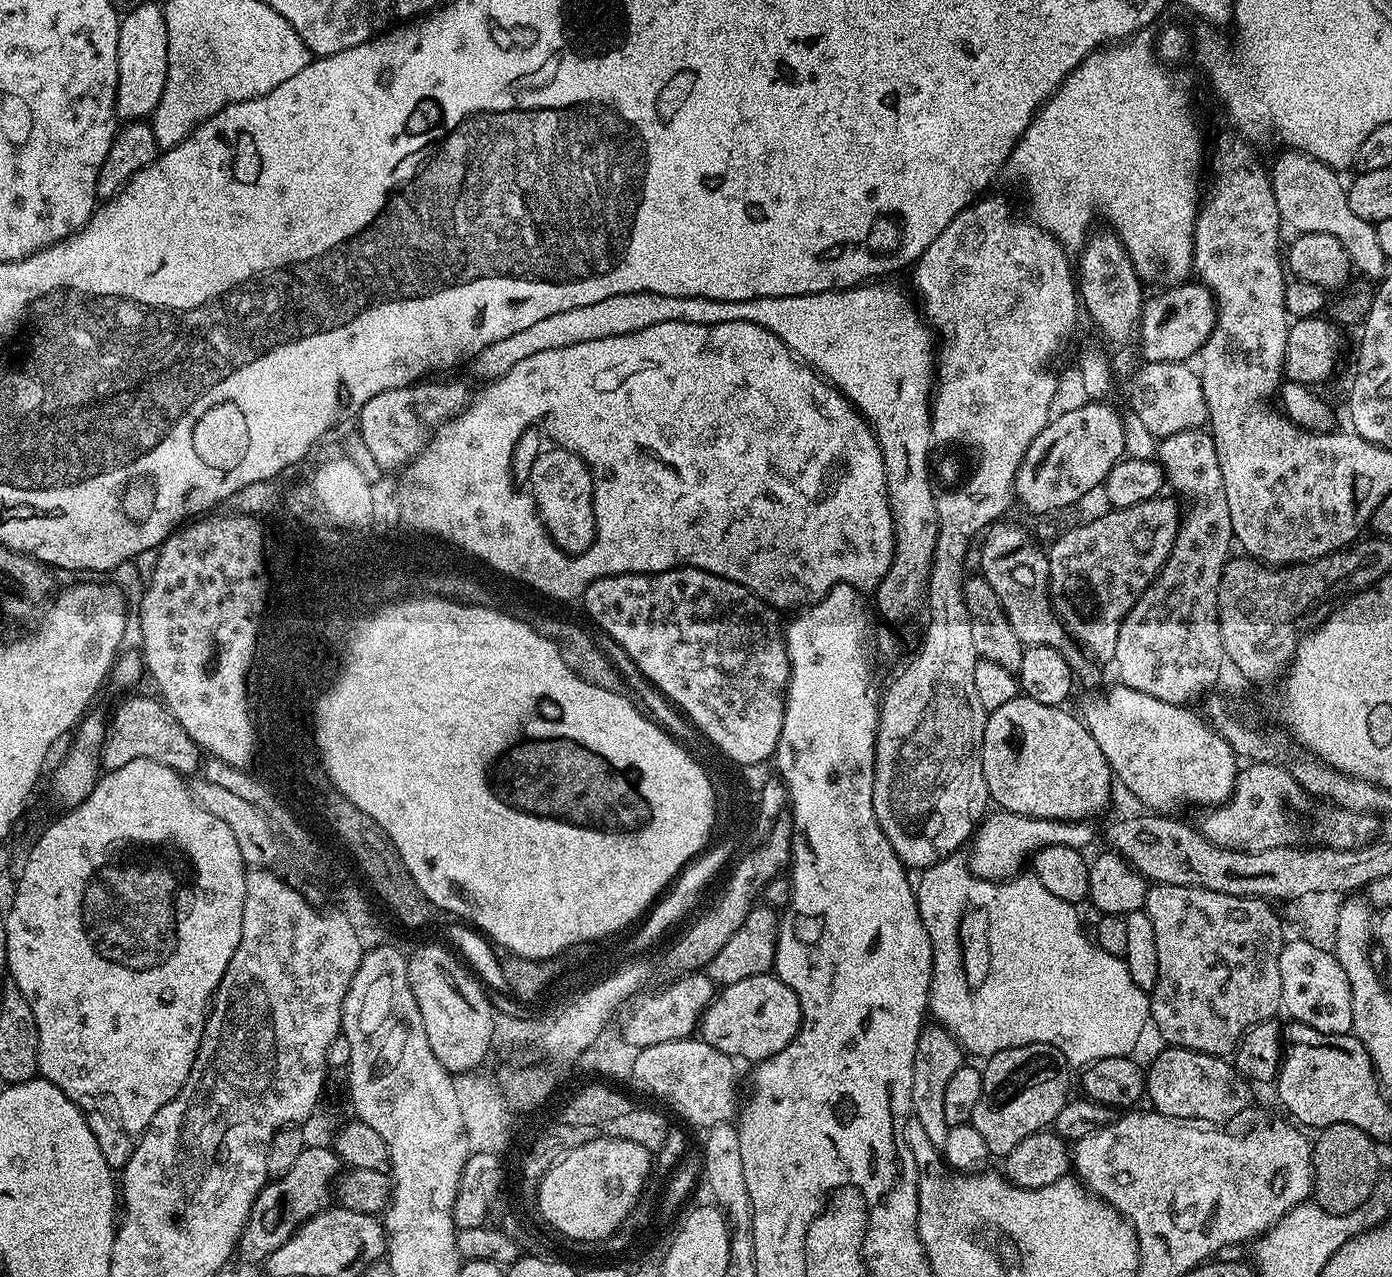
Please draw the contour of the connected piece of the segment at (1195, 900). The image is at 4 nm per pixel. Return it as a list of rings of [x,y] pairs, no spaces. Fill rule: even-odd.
[[[1153,883],[1148,889],[1148,897],[1143,906],[1143,911],[1148,913],[1150,922],[1154,922],[1154,939],[1158,941],[1158,978],[1150,993],[1152,1010],[1150,1013],[1151,1023],[1156,1024],[1160,1036],[1165,1045],[1174,1048],[1189,1048],[1195,1052],[1209,1052],[1211,1056],[1221,1058],[1235,1053],[1236,1046],[1241,1038],[1247,1034],[1255,1024],[1261,1024],[1264,1020],[1273,1019],[1281,1011],[1282,1005],[1282,978],[1278,974],[1278,958],[1282,954],[1286,943],[1284,928],[1276,917],[1276,912],[1271,903],[1254,896],[1231,896],[1205,888],[1192,888],[1191,886],[1174,886],[1173,884]]]

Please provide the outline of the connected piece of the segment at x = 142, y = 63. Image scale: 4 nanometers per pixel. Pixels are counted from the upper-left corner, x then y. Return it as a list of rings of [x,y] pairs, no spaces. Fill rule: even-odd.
[[[146,2],[125,11],[118,34],[118,90],[116,114],[121,121],[131,122],[151,117],[160,105],[168,77],[168,31],[163,7]]]

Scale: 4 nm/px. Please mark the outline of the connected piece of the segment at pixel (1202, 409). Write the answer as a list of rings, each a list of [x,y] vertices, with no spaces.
[[[1144,362],[1141,365],[1140,369],[1137,367],[1131,373],[1133,376],[1128,384],[1128,404],[1137,422],[1150,435],[1163,438],[1178,434],[1178,430],[1205,427],[1208,407],[1195,367],[1184,362]]]

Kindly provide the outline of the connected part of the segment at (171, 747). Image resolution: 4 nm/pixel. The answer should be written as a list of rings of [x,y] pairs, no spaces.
[[[134,696],[116,712],[116,717],[108,724],[108,737],[104,739],[102,764],[111,770],[134,762],[134,758],[146,758],[162,762],[181,775],[199,773],[202,768],[202,749],[182,730],[178,718],[166,707],[163,700],[153,696]]]

